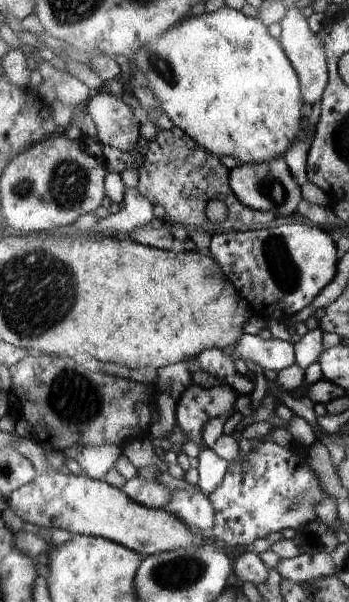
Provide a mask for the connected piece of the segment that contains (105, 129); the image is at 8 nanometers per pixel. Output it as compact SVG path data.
M93 92L88 101L87 111L97 128L96 141L102 147L109 145L111 148L118 149L121 152L129 152L137 147L139 139L142 138L140 133L141 122L135 119L133 110L122 101L120 96L115 97L107 93Z

